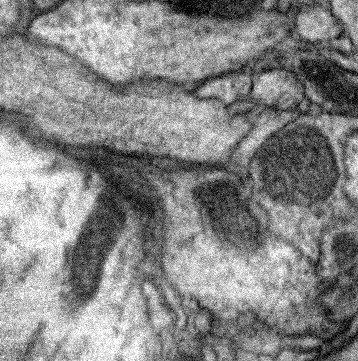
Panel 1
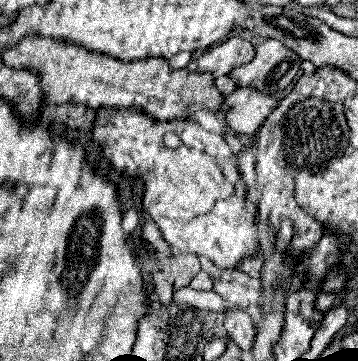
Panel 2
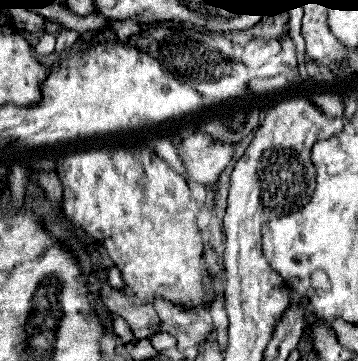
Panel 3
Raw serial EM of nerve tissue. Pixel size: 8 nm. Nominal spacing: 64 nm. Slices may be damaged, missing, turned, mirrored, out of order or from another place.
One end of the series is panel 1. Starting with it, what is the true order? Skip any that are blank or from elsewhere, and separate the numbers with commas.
1, 2, 3

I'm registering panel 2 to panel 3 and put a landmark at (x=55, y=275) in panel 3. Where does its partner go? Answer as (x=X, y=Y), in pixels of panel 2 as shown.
(x=85, y=222)

